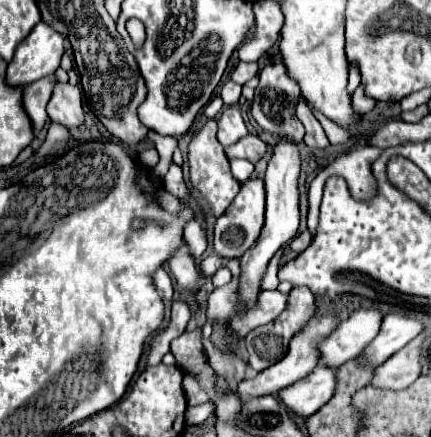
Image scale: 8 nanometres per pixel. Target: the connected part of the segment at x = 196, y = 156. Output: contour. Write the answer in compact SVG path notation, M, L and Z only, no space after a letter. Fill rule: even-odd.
M207 120L207 124L191 138L189 148L187 148L187 156L189 156L189 172L191 172L193 186L211 204L213 214L221 216L227 210L227 206L233 202L233 198L237 196L239 182L233 178L233 174L229 170L229 160L223 152L223 146L217 140L217 122L215 120Z

